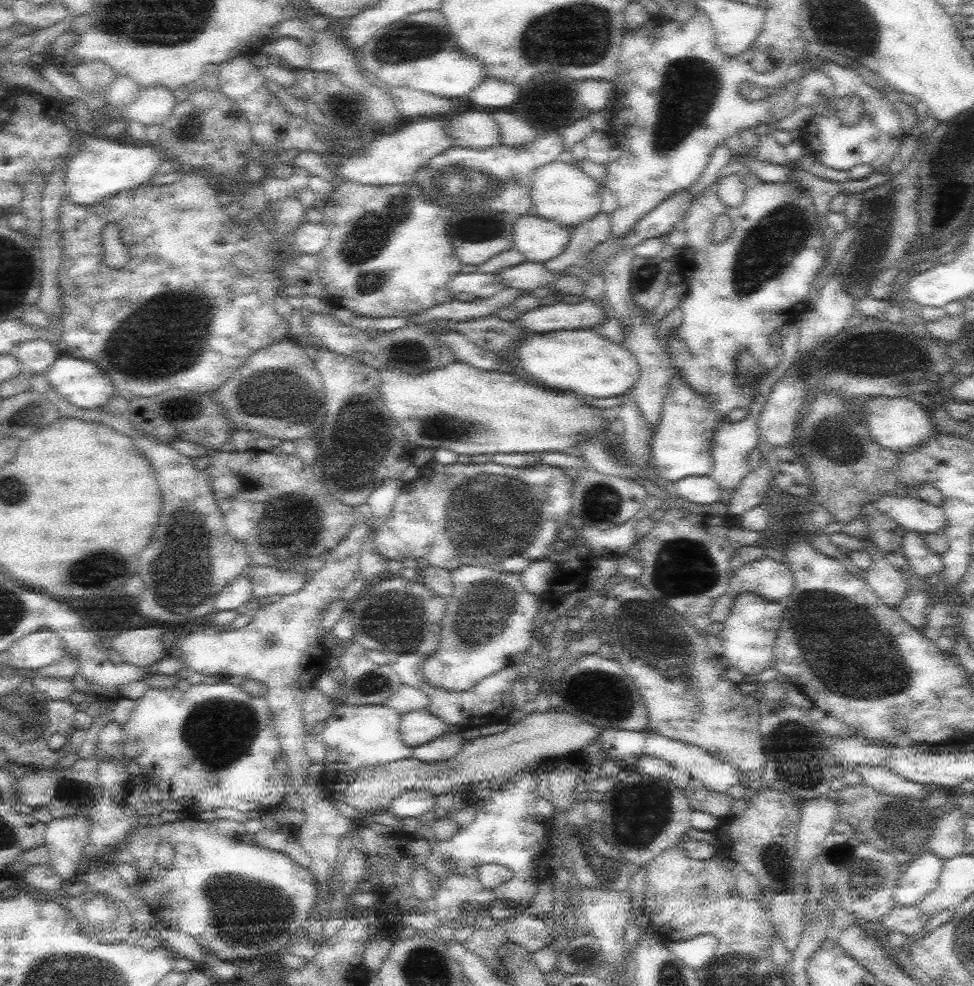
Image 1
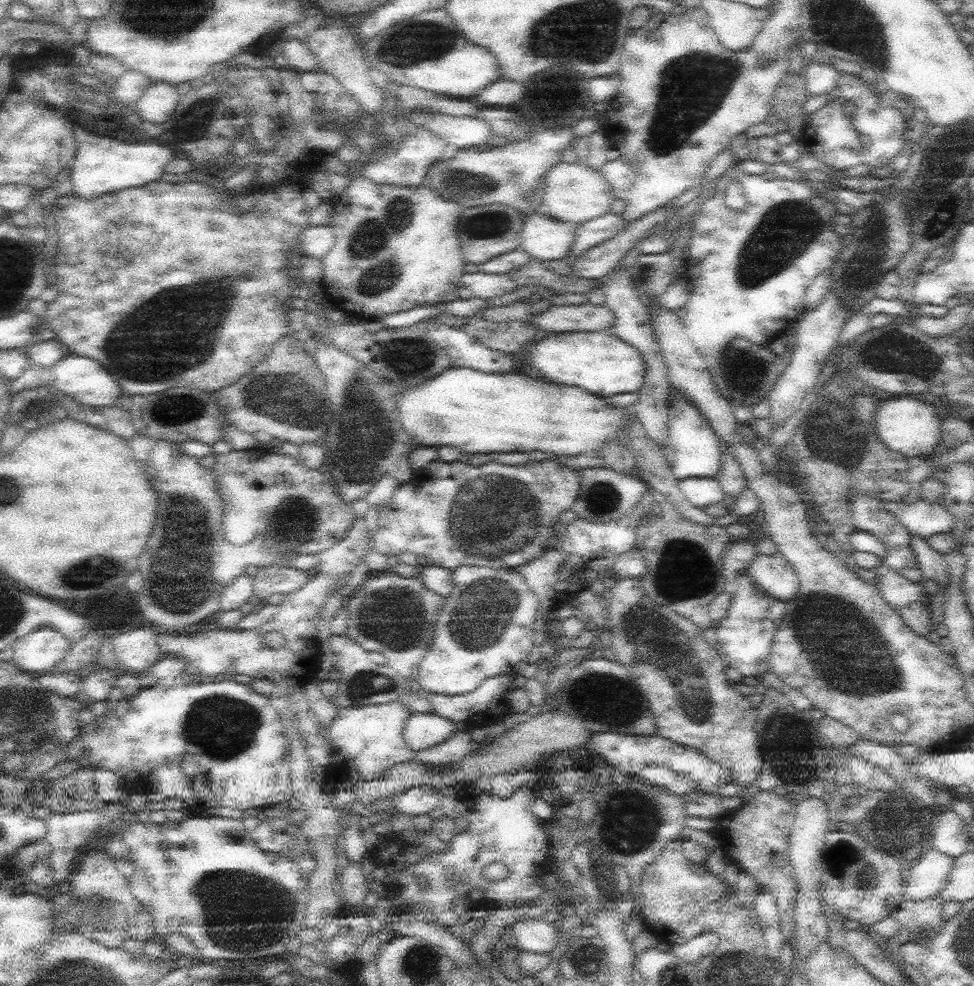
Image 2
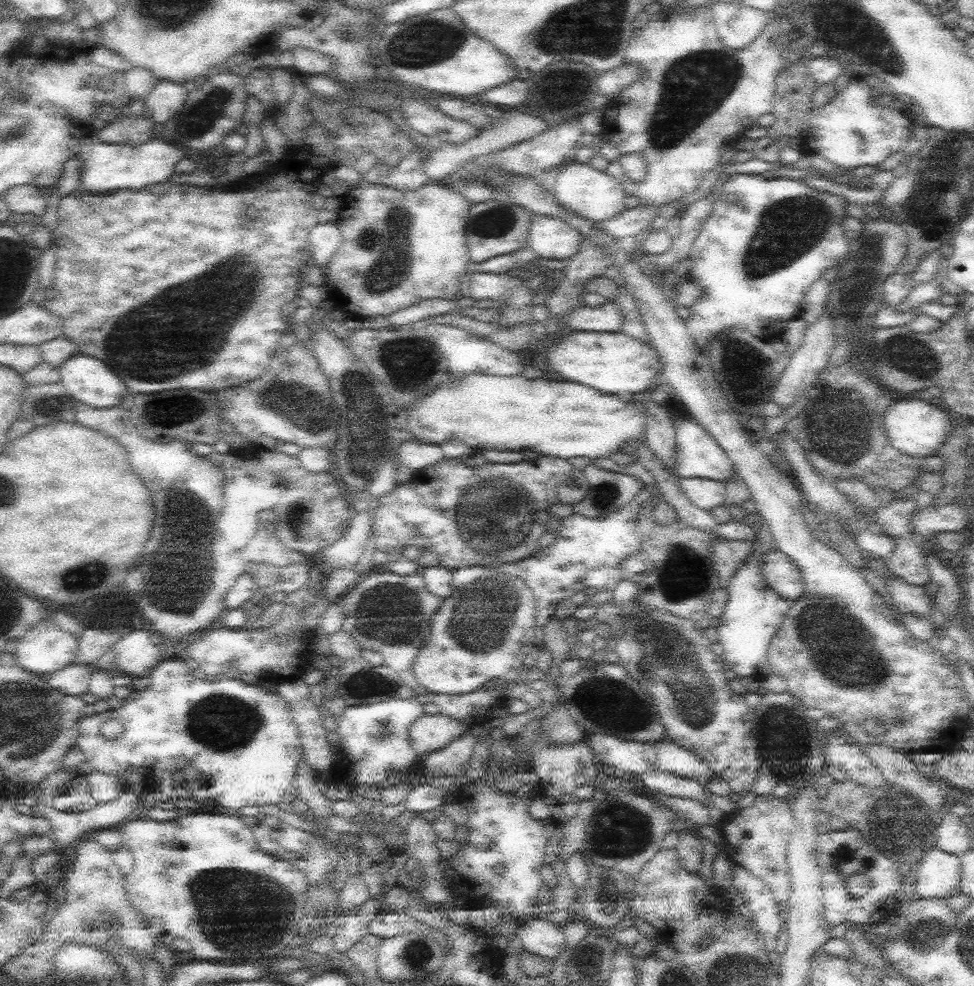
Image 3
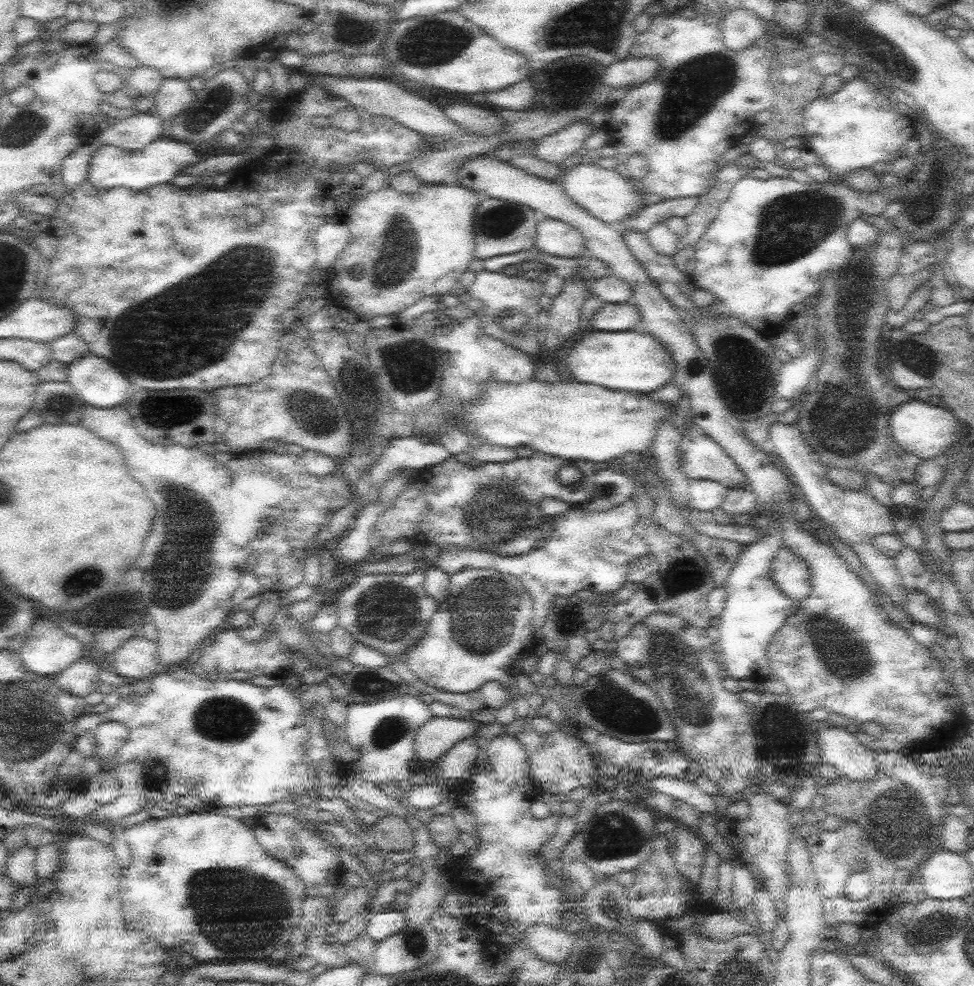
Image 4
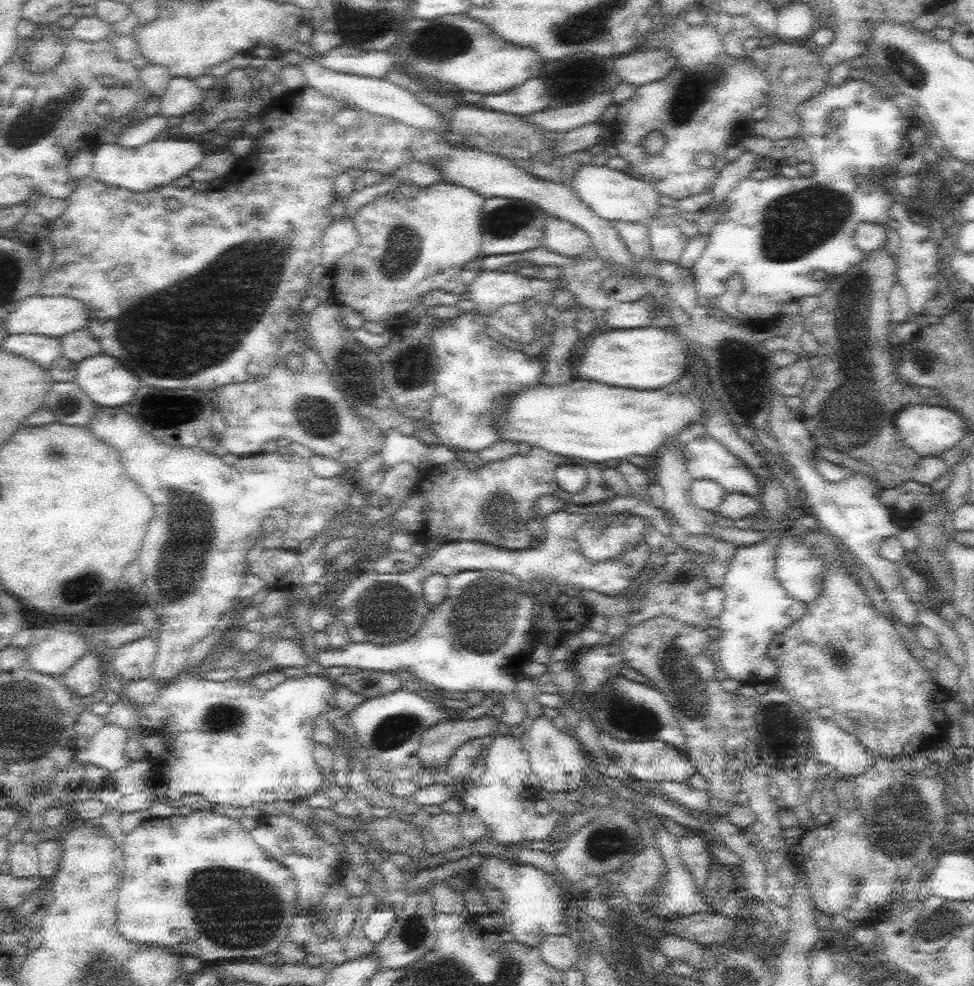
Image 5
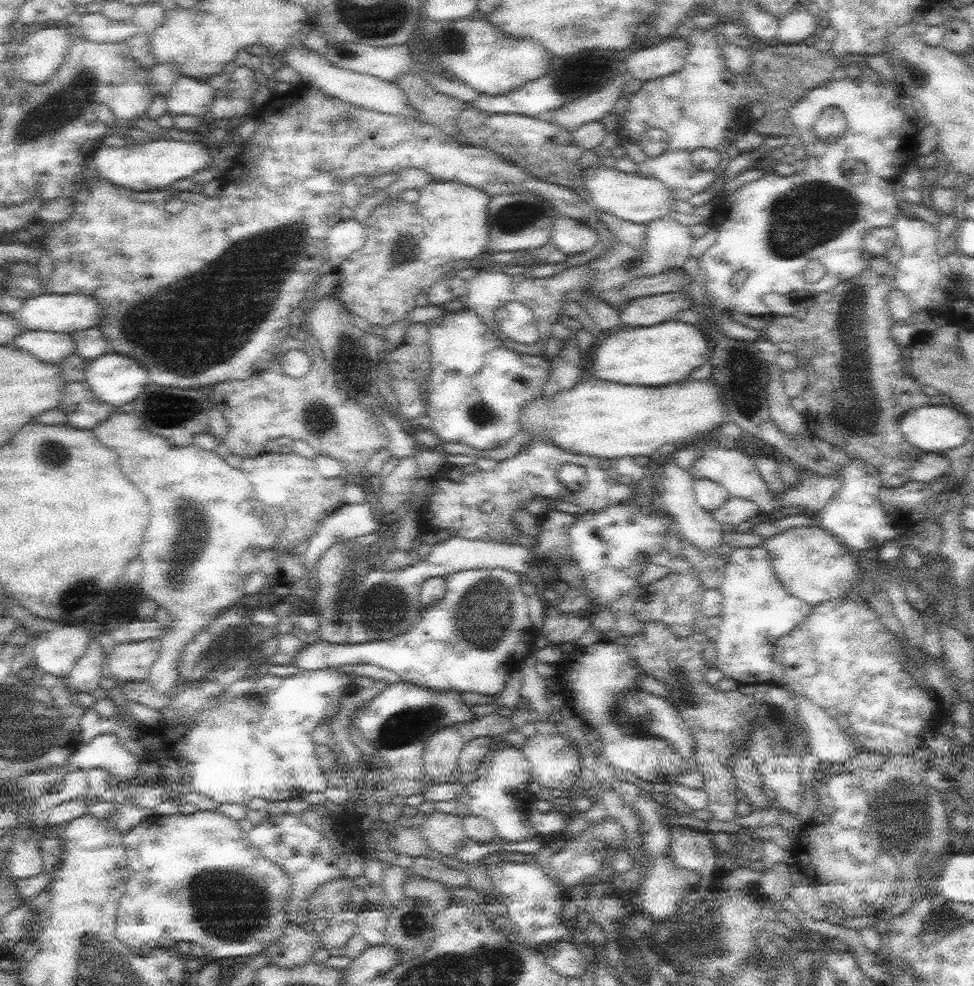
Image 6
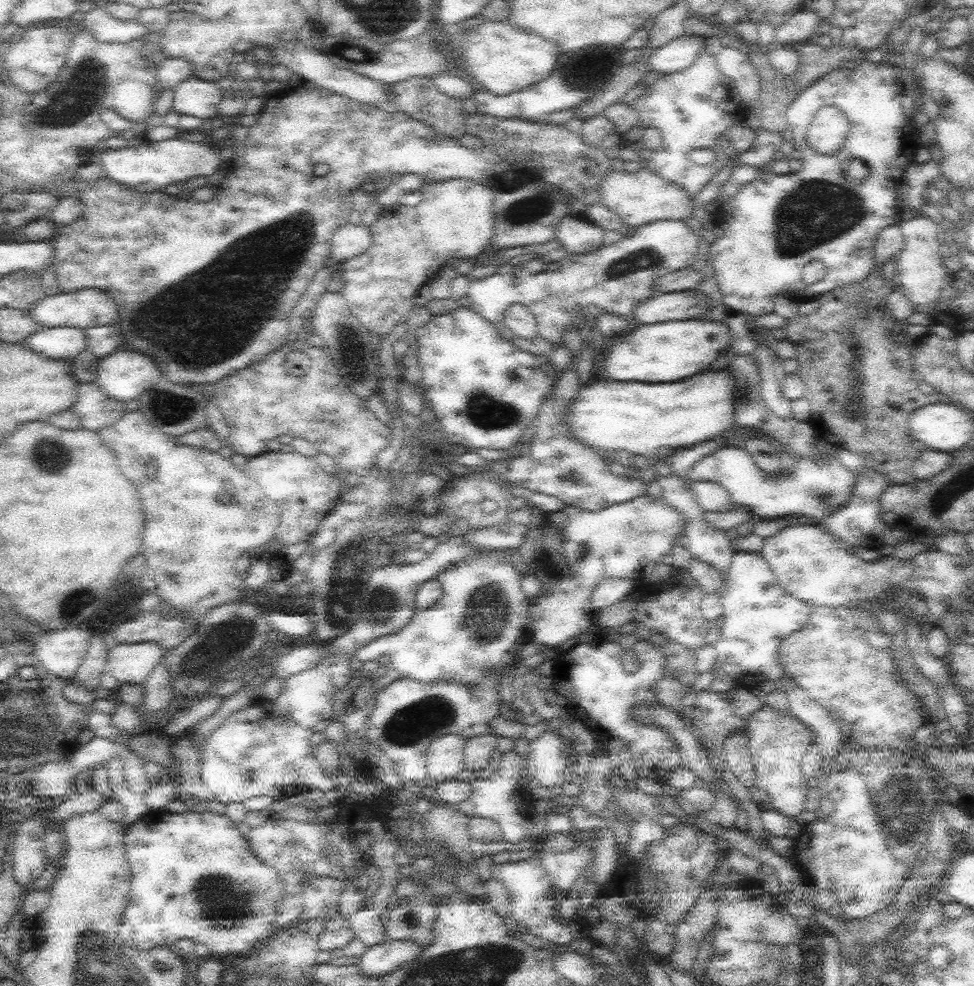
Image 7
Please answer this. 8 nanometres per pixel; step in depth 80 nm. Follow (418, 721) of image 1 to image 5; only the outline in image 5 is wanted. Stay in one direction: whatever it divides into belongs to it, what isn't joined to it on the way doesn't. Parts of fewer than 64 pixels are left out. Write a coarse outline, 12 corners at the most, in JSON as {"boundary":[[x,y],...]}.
{"boundary":[[496,718],[450,719],[422,735],[428,779],[447,772],[460,745],[496,735]]}

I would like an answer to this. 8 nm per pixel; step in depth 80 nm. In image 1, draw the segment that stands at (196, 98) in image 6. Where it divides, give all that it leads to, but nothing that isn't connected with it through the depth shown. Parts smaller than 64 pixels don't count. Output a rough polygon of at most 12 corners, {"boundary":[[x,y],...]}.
{"boundary":[[166,86],[141,90],[125,120],[162,125],[177,103]]}

